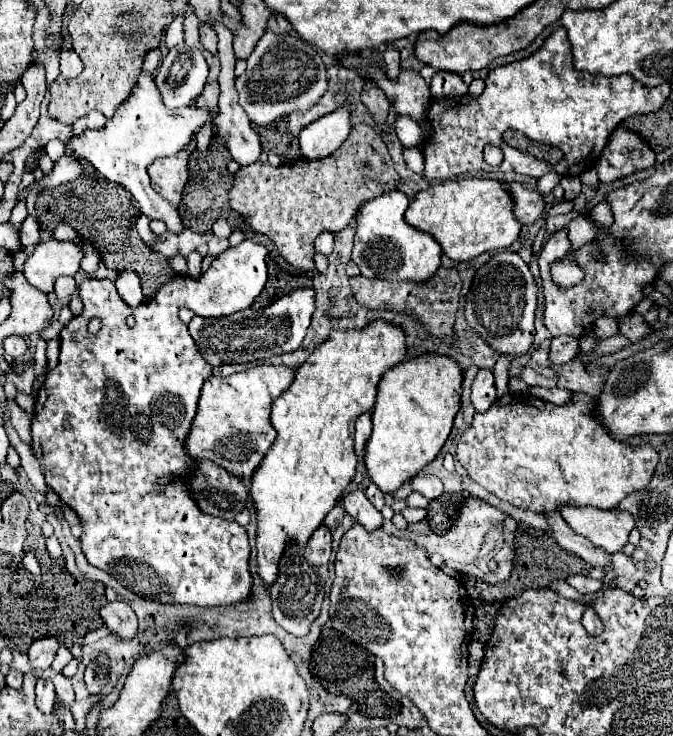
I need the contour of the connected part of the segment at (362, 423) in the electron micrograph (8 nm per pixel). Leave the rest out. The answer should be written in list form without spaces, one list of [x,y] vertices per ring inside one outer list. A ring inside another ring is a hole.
[[[365,412],[355,422],[355,454],[359,456],[359,466],[365,470],[365,444],[371,436],[371,414]]]

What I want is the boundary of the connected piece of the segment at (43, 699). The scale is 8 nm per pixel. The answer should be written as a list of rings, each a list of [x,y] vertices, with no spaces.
[[[37,680],[37,708],[43,714],[51,714],[53,712],[53,704],[55,704],[55,686],[51,680]]]

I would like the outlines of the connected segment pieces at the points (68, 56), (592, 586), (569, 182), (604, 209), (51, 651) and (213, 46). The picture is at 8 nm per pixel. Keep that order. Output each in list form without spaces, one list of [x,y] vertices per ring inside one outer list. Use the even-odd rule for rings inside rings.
[[[63,48],[61,52],[61,76],[63,78],[77,78],[83,70],[81,58],[71,48]]]
[[[579,574],[569,576],[567,582],[569,582],[577,592],[581,592],[581,594],[591,594],[591,592],[597,592],[597,590],[601,588],[601,582],[599,582],[599,580],[593,580],[593,578],[589,578],[589,576],[579,576]]]
[[[565,176],[565,196],[563,196],[563,200],[575,200],[579,194],[581,194],[581,188],[583,188],[583,184],[581,184],[581,178],[579,176]]]
[[[607,202],[597,203],[590,211],[590,218],[599,222],[599,224],[610,226],[613,223],[611,207]]]
[[[41,638],[41,640],[35,640],[31,644],[31,648],[27,650],[27,656],[29,656],[29,662],[35,670],[45,670],[53,664],[53,658],[55,658],[55,652],[59,648],[59,642],[55,638]]]
[[[205,24],[205,26],[199,28],[199,32],[201,32],[201,44],[203,44],[203,48],[209,50],[213,56],[217,56],[217,34],[213,32],[213,28],[209,24]]]

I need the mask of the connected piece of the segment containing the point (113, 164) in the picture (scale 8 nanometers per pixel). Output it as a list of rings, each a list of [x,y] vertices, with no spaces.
[[[141,72],[137,86],[131,96],[117,108],[115,116],[107,122],[107,126],[99,132],[89,130],[79,138],[71,138],[67,144],[67,154],[73,158],[89,160],[107,180],[121,184],[127,188],[135,200],[139,202],[141,212],[147,218],[157,218],[167,224],[171,232],[181,232],[185,226],[181,224],[175,208],[161,198],[149,184],[145,184],[147,166],[161,156],[175,156],[181,152],[205,124],[211,124],[215,116],[207,108],[189,106],[181,110],[171,110],[163,104],[160,92],[155,84],[154,76]]]

